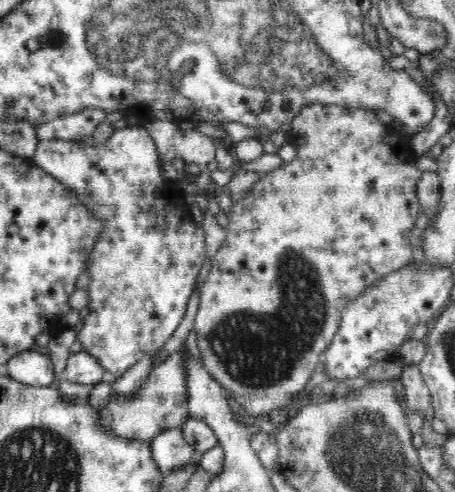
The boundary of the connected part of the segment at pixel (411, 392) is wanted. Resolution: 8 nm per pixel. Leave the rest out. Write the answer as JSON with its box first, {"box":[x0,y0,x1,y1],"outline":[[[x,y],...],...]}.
{"box":[400,365,431,415],"outline":[[[418,365],[404,367],[400,380],[406,391],[404,405],[410,410],[424,415],[431,406],[430,390],[424,383]]]}

